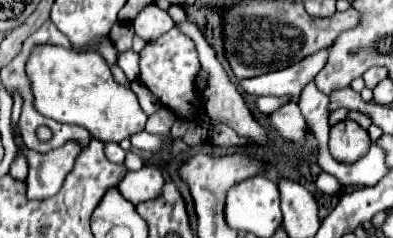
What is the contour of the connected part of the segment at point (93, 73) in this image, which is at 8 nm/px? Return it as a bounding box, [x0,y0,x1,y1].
[27,46,147,142]

